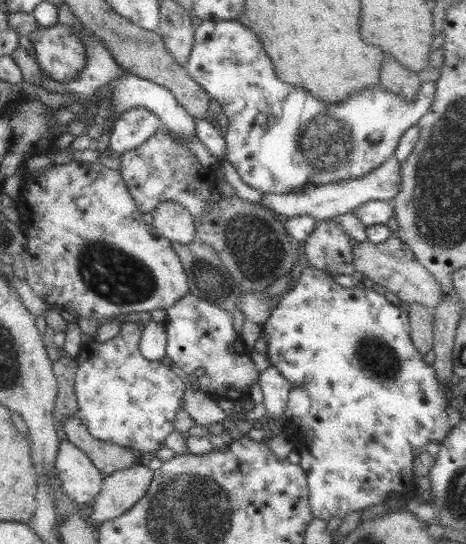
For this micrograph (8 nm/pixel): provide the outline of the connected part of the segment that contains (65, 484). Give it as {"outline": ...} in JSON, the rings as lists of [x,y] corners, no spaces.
{"outline":[[[68,439],[59,442],[55,468],[62,490],[81,507],[100,492],[104,475],[86,453]]]}

